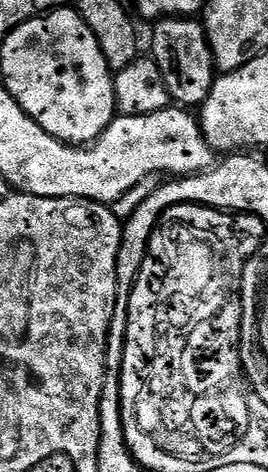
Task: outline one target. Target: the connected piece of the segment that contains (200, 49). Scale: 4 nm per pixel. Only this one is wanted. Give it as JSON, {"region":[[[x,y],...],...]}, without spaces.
{"region":[[[173,17],[159,20],[152,31],[152,51],[150,57],[162,69],[166,89],[172,103],[184,109],[196,109],[210,97],[212,84],[218,78],[216,62],[204,32],[203,22],[192,17]]]}

